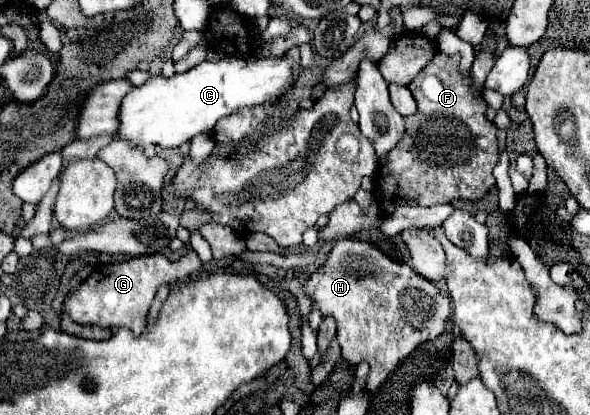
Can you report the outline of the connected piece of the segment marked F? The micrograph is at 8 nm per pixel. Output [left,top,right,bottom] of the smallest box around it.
[374,50,498,214]

